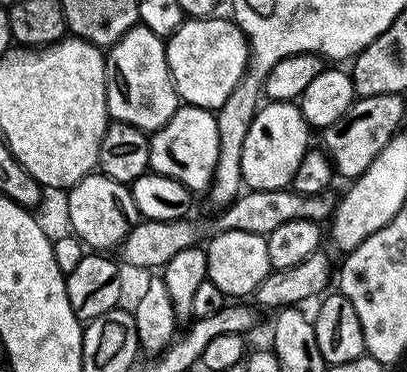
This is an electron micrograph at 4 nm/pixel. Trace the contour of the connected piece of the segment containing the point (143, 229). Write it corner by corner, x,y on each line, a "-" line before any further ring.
259,189
251,191
242,190
234,203
228,203
217,213
214,219
209,219
205,224
201,224
194,217
176,219
175,221
155,221
154,219
141,219
127,233
127,237
122,241
119,254
120,262
126,268
138,267
141,271
149,271
152,267
163,269
175,253
180,253
183,249
191,249
198,246
202,240
211,240
217,235
222,235
228,231
238,231
239,233
255,233
256,235
269,236
272,231
279,229
286,221
296,219
315,219
325,221
332,216
335,210
335,199
332,194
324,195
301,195
292,189

